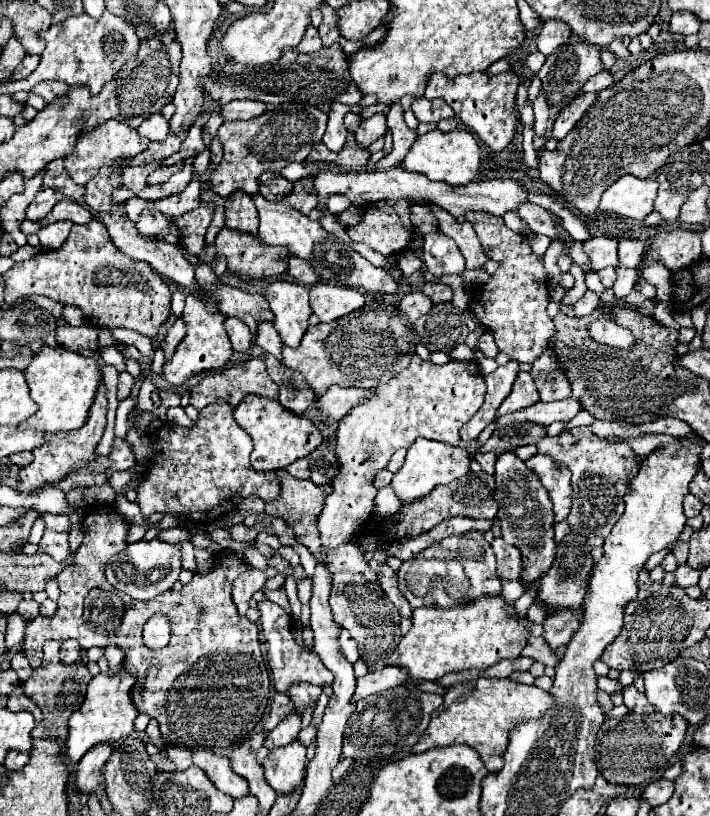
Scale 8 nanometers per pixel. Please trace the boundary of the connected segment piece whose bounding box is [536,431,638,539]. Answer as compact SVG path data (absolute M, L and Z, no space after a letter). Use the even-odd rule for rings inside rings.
M562 431L556 437L544 437L536 443L538 453L548 455L554 459L554 463L558 467L566 467L572 473L572 509L568 515L568 525L572 527L574 533L582 533L582 535L600 535L600 537L608 537L608 533L612 531L612 525L620 519L620 513L624 511L624 501L622 497L630 491L630 481L632 477L636 477L636 469L638 469L638 461L634 459L632 449L626 443L608 443L604 439L592 437L592 439L578 439L574 441L574 437L568 431Z

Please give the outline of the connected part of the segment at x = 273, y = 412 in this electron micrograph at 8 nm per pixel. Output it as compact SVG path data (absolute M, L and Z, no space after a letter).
M260 395L244 397L244 401L234 409L234 419L254 441L252 467L256 471L284 469L296 459L308 457L324 441L322 433L316 429L316 425L310 419L306 419L304 415L290 413L290 409L284 409L280 405L280 401L270 397L260 397Z

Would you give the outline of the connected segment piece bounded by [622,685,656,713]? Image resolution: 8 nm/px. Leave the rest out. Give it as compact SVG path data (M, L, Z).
M634 685L624 687L624 705L634 711L634 713L654 713L656 709L652 709L652 705L648 705L648 699L644 697L644 693L640 693Z

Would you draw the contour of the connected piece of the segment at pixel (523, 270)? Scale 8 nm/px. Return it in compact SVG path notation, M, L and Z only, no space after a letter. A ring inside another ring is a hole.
M468 213L468 221L474 225L478 239L490 259L500 261L492 281L478 287L470 301L478 321L494 333L494 341L502 353L520 363L534 363L546 351L546 343L555 333L553 320L546 315L548 305L548 279L544 265L532 253L528 237L514 233L504 225L502 217L488 213Z

